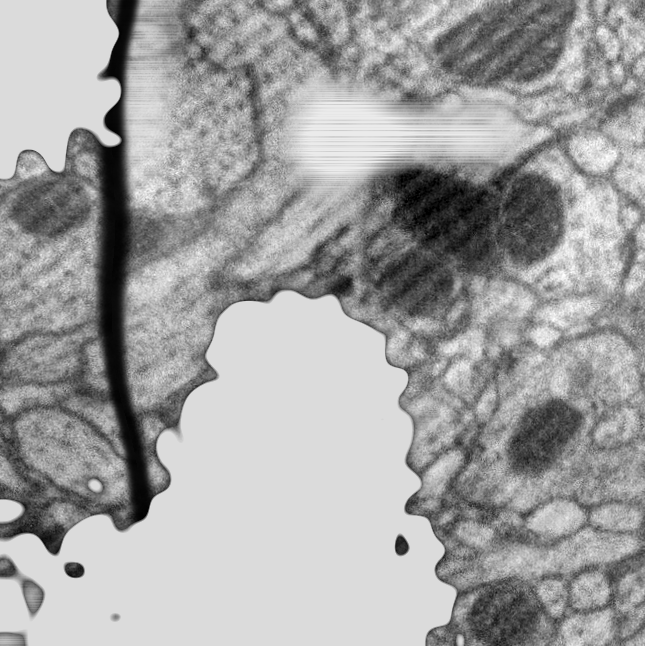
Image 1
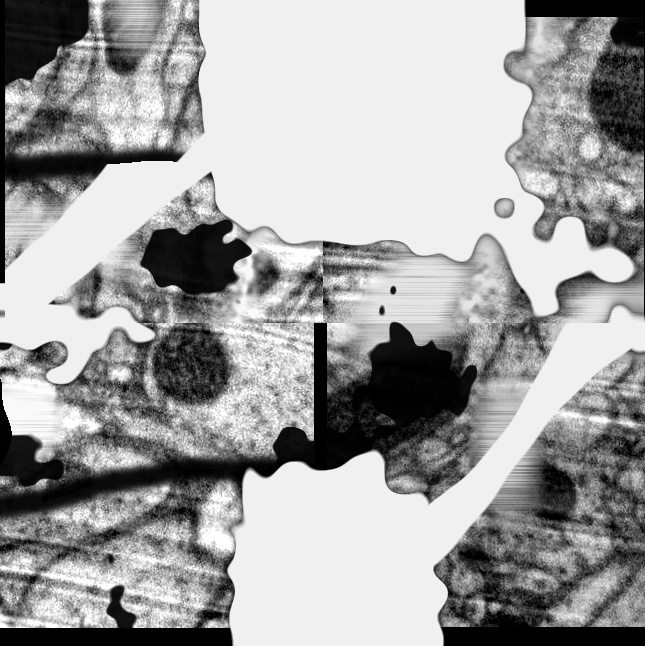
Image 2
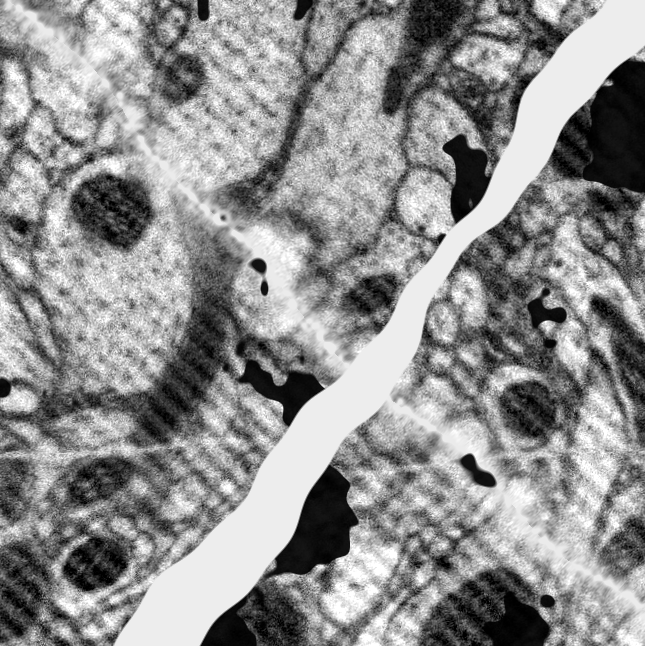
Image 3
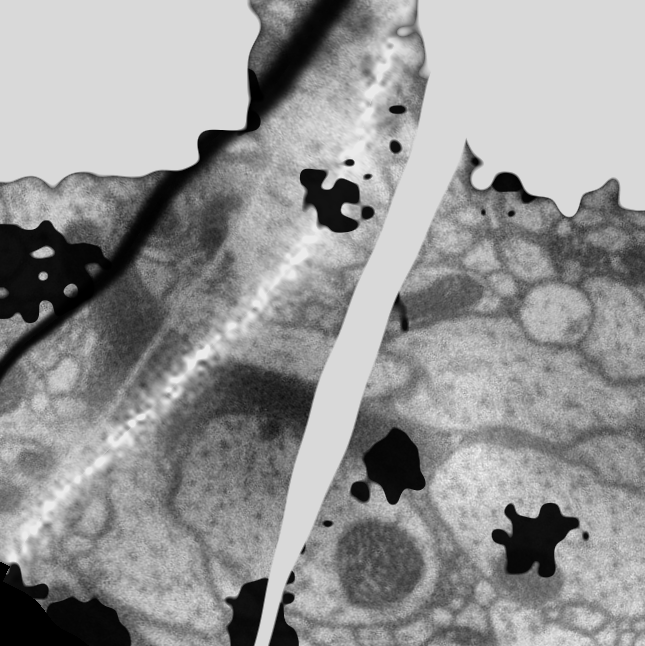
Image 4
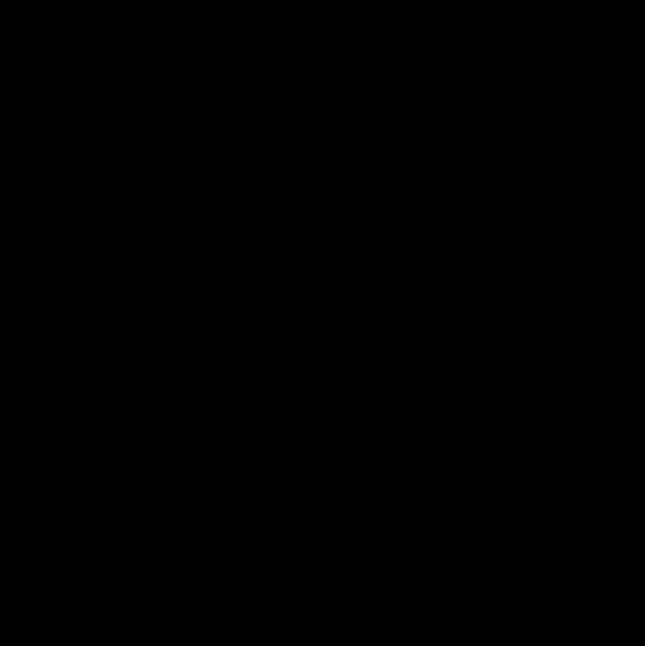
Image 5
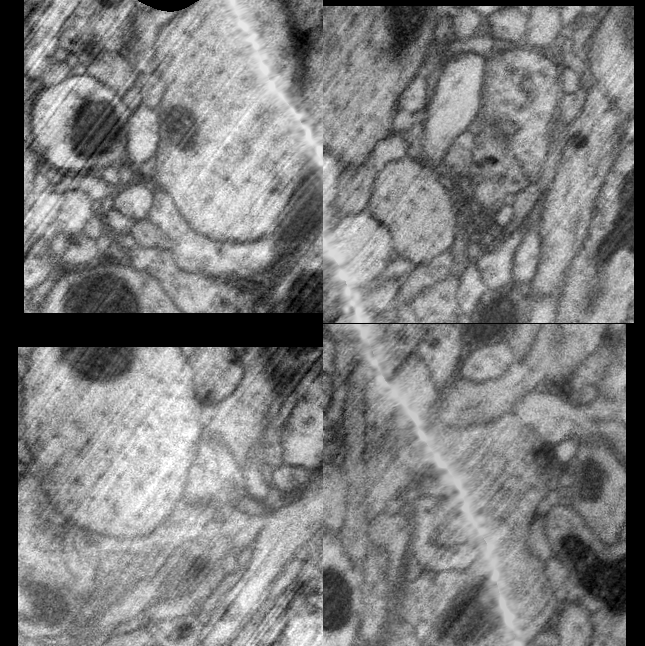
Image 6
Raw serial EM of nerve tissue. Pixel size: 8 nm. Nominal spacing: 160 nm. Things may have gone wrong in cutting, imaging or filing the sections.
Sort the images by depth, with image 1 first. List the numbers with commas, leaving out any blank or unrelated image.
1, 4, 3, 2, 6

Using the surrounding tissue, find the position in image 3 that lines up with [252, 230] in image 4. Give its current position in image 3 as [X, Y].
[345, 460]

